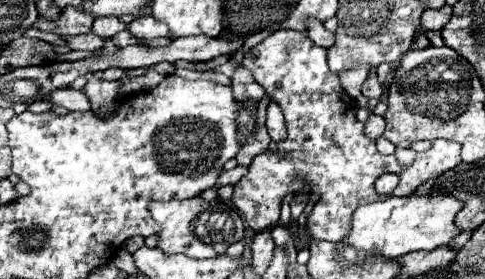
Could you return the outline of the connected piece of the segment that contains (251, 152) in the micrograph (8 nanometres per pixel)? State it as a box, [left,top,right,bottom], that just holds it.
[236,95,271,166]

